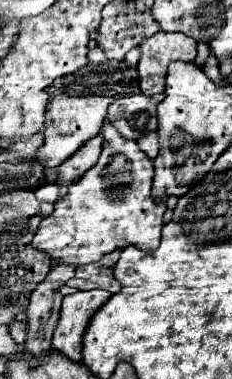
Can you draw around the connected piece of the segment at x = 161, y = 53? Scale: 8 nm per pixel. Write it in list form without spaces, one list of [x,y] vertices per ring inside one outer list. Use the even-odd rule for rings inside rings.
[[[164,33],[148,37],[142,45],[138,63],[140,89],[144,95],[158,95],[166,87],[166,73],[172,61],[190,63],[196,59],[196,41],[184,33]]]

